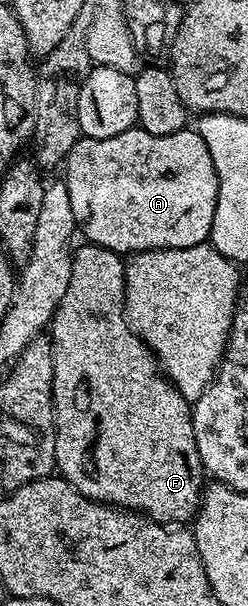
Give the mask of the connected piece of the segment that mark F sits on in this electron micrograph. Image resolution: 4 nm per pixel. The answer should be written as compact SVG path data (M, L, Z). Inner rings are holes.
M83 242L74 249L71 257L73 274L69 274L69 287L61 297L61 302L55 311L49 325L49 339L53 350L53 402L55 403L55 466L64 480L67 480L81 494L91 500L98 500L101 504L113 504L117 508L126 508L129 512L137 512L141 516L148 516L159 524L168 526L183 526L194 521L199 510L205 487L205 473L203 463L197 450L197 442L193 434L191 421L192 405L176 390L159 366L159 359L155 357L146 342L129 326L125 306L125 270L124 257L120 253L109 250L100 244Z

